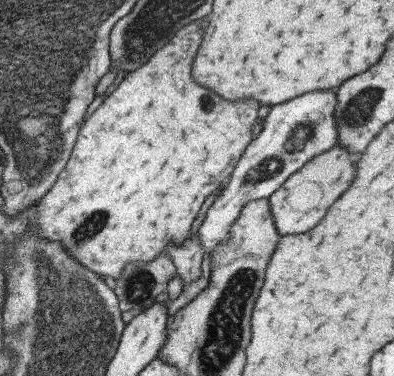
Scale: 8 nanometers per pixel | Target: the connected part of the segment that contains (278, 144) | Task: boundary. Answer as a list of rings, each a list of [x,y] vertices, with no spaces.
[[[318,90],[306,92],[296,100],[288,100],[270,108],[264,118],[262,131],[246,147],[230,175],[228,185],[208,208],[198,230],[204,255],[208,254],[212,260],[218,246],[226,246],[231,224],[238,218],[245,204],[268,198],[290,175],[313,159],[313,156],[330,150],[338,143],[337,120],[334,120],[337,104],[336,90]]]

